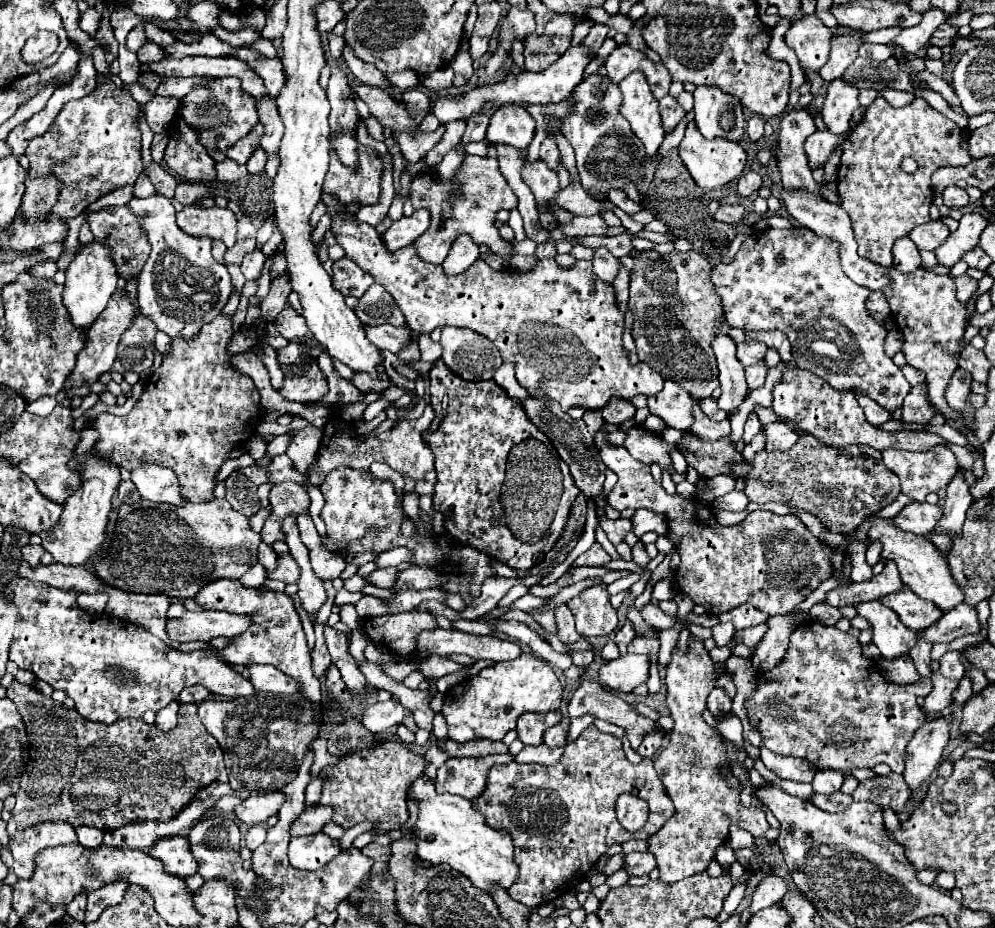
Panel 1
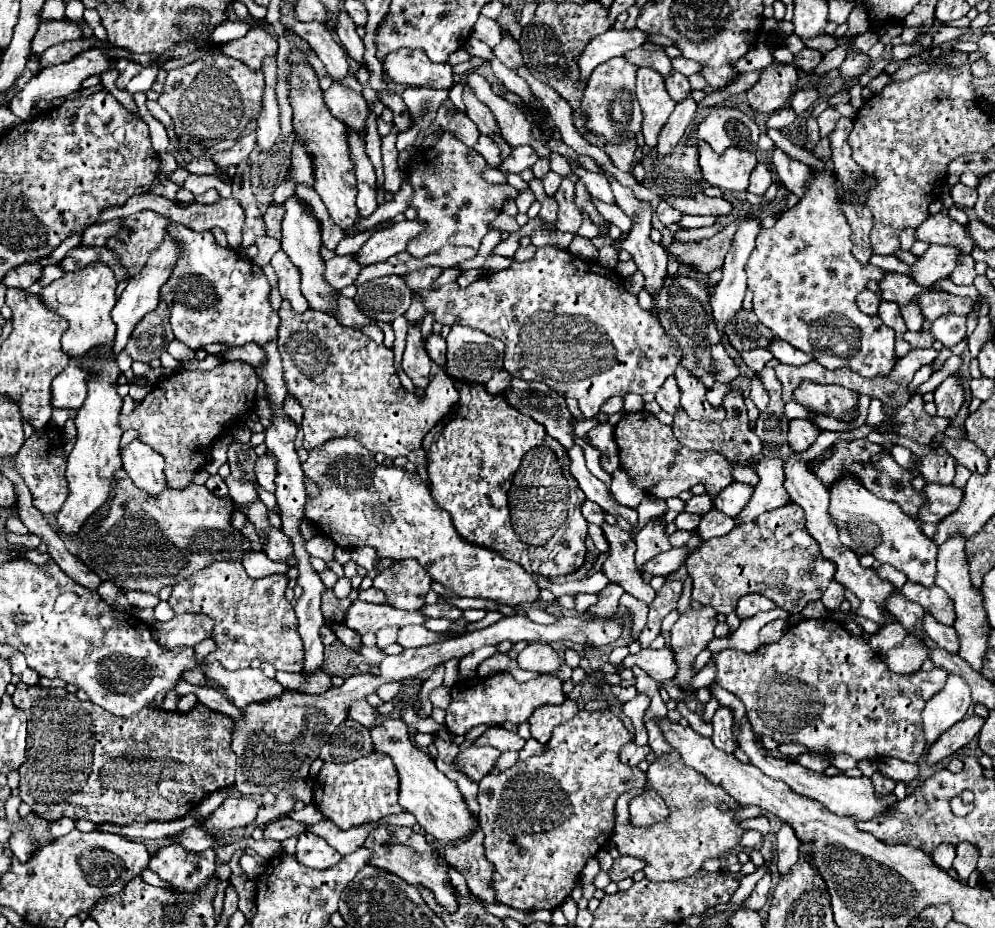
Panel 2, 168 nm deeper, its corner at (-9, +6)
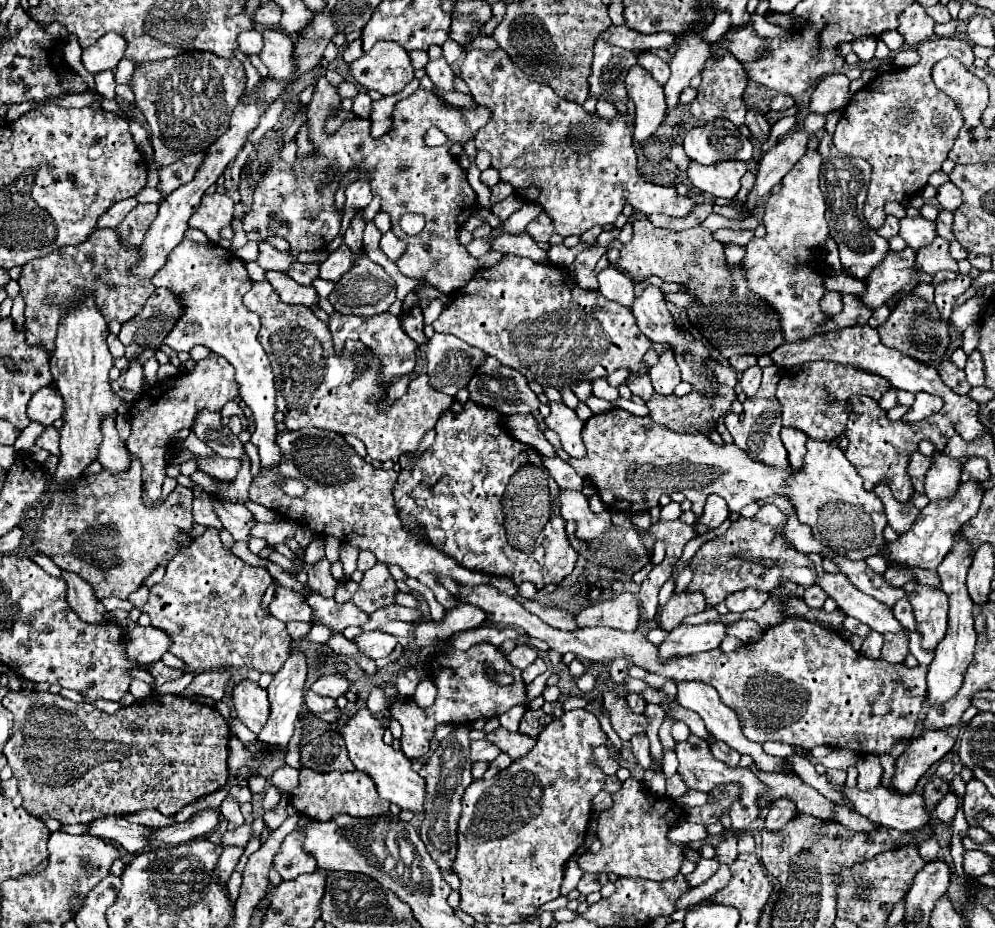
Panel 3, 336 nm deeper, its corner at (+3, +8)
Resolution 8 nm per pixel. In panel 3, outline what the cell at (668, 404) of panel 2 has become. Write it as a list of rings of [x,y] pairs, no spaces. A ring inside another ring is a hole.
[[[639,375],[639,377],[635,377],[635,379],[631,379],[631,377],[629,377],[627,387],[631,389],[631,393],[633,393],[633,395],[639,395],[645,403],[647,403],[647,401],[653,397],[653,393],[655,393],[655,389],[653,389],[653,385],[651,385],[649,375]]]

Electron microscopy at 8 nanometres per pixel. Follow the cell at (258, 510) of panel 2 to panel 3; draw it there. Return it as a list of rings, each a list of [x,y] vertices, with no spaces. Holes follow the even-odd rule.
[[[247,457],[241,459],[243,461],[243,467],[239,471],[239,475],[235,477],[235,481],[231,483],[225,483],[225,481],[219,481],[203,471],[195,471],[190,478],[203,487],[203,491],[215,495],[219,501],[231,501],[231,503],[241,503],[245,505],[249,501],[249,487],[251,487],[251,473],[249,473],[249,467],[247,467]]]

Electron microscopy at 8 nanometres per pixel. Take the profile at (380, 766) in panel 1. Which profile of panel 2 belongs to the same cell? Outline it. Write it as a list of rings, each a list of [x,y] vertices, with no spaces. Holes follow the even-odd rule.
[[[371,753],[369,757],[349,763],[323,763],[319,775],[313,781],[313,803],[343,831],[365,823],[375,823],[393,813],[403,813],[397,803],[397,793],[399,777],[391,757],[385,753]]]

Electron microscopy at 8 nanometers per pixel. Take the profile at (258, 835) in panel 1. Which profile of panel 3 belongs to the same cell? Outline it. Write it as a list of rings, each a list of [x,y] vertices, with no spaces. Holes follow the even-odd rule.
[[[227,797],[223,803],[221,803],[221,813],[223,813],[223,817],[229,821],[229,823],[233,823],[235,827],[239,827],[239,825],[243,825],[245,823],[245,817],[243,817],[243,813],[239,811],[239,803],[235,801],[235,799],[231,799],[231,797]]]

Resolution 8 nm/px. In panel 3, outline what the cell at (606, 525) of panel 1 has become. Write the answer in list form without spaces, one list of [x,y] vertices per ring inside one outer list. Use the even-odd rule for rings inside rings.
[[[487,357],[483,367],[479,367],[479,371],[475,373],[475,377],[471,379],[471,383],[467,387],[471,391],[471,397],[469,397],[471,401],[475,401],[483,407],[497,409],[505,415],[535,415],[535,413],[539,413],[541,401],[531,391],[529,381],[523,379],[523,375],[519,375],[519,371],[515,371],[511,367],[503,367],[497,359]]]

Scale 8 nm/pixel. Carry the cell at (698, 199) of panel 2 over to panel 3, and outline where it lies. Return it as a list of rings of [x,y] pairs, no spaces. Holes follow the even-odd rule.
[[[469,51],[461,65],[461,77],[471,89],[475,101],[491,111],[491,119],[485,127],[481,127],[475,135],[477,149],[491,153],[491,165],[499,169],[501,181],[507,181],[515,187],[515,195],[521,201],[539,203],[553,219],[555,233],[567,235],[583,235],[595,225],[607,225],[617,219],[623,211],[625,197],[629,203],[643,211],[645,215],[663,213],[673,217],[685,217],[695,209],[695,199],[681,197],[675,187],[661,187],[639,179],[637,173],[637,157],[633,146],[633,127],[627,125],[625,115],[617,115],[609,121],[593,117],[585,113],[585,109],[577,103],[569,103],[555,95],[549,85],[541,85],[531,81],[519,67],[515,67],[507,53],[483,53]]]

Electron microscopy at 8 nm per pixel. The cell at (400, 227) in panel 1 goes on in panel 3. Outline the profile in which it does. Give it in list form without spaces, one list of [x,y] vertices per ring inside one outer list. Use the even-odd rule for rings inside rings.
[[[341,245],[337,251],[333,251],[327,261],[321,263],[321,279],[327,281],[339,281],[343,273],[347,273],[355,261],[359,259],[359,255],[353,255],[351,249],[347,245]],[[355,257],[355,259],[353,259]]]

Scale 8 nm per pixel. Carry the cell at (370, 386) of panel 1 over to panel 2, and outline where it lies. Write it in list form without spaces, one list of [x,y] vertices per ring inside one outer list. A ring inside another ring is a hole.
[[[283,299],[279,307],[279,317],[281,317],[279,353],[283,357],[287,389],[289,389],[289,395],[295,397],[305,411],[305,417],[303,417],[305,449],[313,449],[317,445],[323,445],[329,439],[349,435],[349,437],[355,437],[369,451],[383,451],[391,459],[405,457],[409,451],[421,449],[423,437],[431,431],[431,427],[435,427],[449,413],[449,409],[459,399],[455,383],[445,375],[445,371],[439,371],[431,379],[423,397],[419,397],[416,393],[407,393],[401,387],[401,381],[395,373],[393,351],[373,343],[367,335],[355,329],[347,329],[339,325],[327,313],[319,313],[315,309],[297,313],[293,311],[291,303]]]

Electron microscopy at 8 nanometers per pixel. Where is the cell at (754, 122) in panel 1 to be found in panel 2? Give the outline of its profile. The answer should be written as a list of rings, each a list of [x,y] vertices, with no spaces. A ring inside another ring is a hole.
[[[787,105],[787,109],[779,109],[775,111],[769,121],[767,121],[767,127],[775,127],[775,129],[783,129],[783,127],[789,127],[793,121],[795,121],[795,111]]]

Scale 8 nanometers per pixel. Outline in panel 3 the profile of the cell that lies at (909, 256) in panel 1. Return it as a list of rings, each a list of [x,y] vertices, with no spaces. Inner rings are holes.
[[[889,215],[889,217],[887,217],[887,223],[885,223],[877,233],[879,233],[881,237],[885,237],[885,239],[891,239],[891,237],[899,235],[899,219],[893,217],[893,215]]]

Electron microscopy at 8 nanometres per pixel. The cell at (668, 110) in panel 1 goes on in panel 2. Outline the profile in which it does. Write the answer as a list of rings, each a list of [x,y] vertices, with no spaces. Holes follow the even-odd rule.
[[[671,69],[671,77],[665,79],[665,85],[667,85],[669,95],[671,95],[675,101],[681,101],[681,99],[691,91],[691,85],[689,85],[687,77],[681,75],[681,73],[677,73],[675,69]]]

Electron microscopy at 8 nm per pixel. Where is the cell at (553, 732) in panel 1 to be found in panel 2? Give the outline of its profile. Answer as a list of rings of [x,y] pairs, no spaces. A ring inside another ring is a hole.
[[[529,739],[527,745],[525,745],[525,749],[519,751],[519,761],[525,761],[527,757],[533,757],[533,755],[541,755],[541,753],[545,753],[545,751],[547,751],[545,745],[541,745],[541,743],[535,741],[535,739]]]

